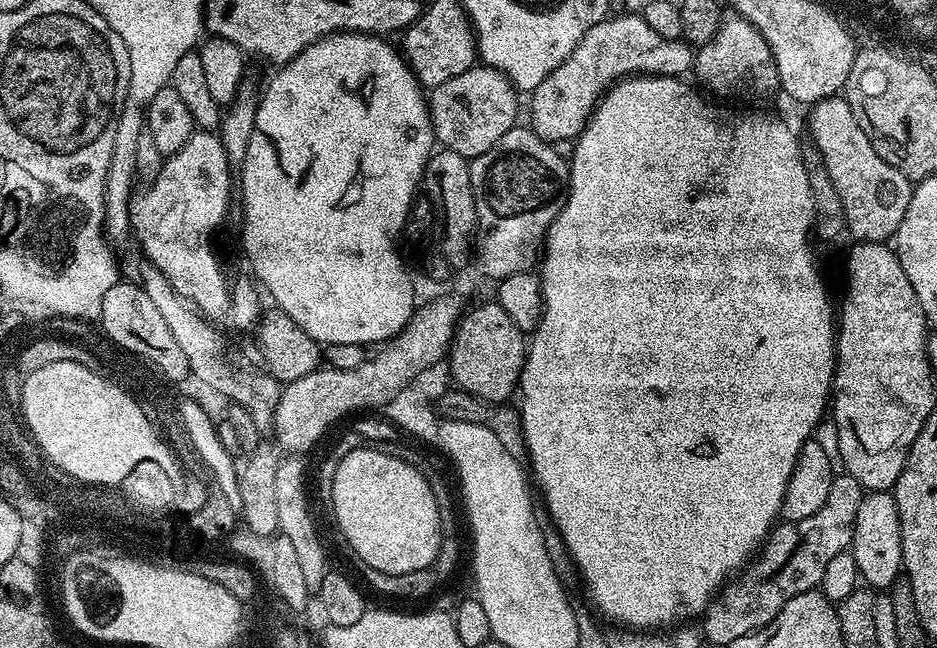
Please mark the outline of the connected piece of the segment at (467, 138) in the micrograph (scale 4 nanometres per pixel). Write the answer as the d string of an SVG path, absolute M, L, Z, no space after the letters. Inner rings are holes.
M473 66L458 78L449 78L442 86L431 89L427 97L428 113L432 115L432 134L440 148L449 148L469 158L486 154L490 146L511 128L517 127L518 93L496 68Z

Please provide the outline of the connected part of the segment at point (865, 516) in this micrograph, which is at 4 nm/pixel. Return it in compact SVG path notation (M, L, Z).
M865 491L858 505L858 516L854 518L854 534L851 549L854 562L858 562L860 579L869 589L891 589L895 580L901 579L904 559L902 558L902 530L898 522L896 497L891 491Z

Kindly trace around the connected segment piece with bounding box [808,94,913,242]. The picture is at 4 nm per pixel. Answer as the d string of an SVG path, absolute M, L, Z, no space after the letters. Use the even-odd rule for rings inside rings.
M843 95L828 96L811 105L808 128L812 131L815 151L824 159L830 180L838 190L844 206L844 223L849 233L856 235L860 242L888 242L893 239L906 218L910 206L913 185L866 138L854 110L850 110Z

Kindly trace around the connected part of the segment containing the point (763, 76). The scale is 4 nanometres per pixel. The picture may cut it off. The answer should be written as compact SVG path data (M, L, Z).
M735 14L721 19L720 28L712 40L698 48L694 56L694 76L697 76L709 93L733 96L736 100L760 100L779 89L778 70L772 61L766 38L750 22Z

